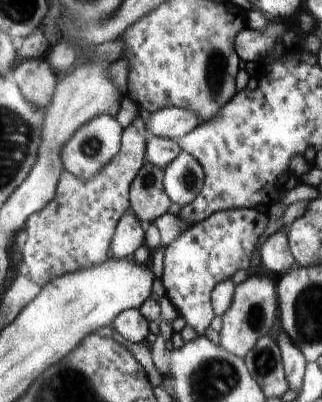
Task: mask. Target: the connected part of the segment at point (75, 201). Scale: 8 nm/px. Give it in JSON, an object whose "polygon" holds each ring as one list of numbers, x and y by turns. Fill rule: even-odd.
{"polygon":[[137,115,123,133,123,151,97,177,81,179,65,171,59,185,59,195,41,213,31,215,27,223,25,265,29,275,41,287,59,277,105,265,113,247,121,219,131,211,131,189,147,161,147,123]]}

